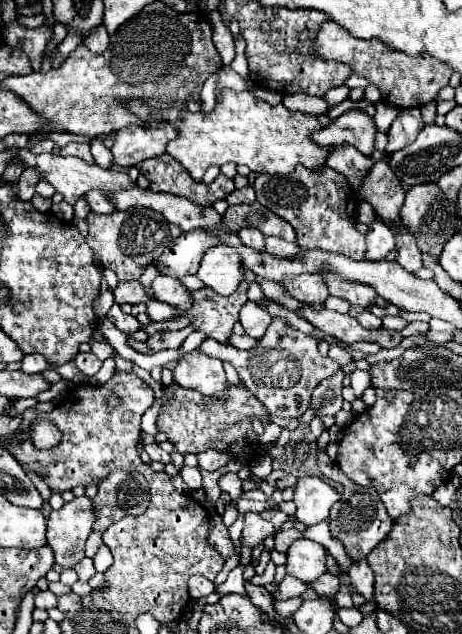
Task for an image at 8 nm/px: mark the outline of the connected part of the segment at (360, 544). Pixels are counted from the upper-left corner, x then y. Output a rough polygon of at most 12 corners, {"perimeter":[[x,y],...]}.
{"perimeter":[[319,453],[319,471],[341,485],[329,527],[351,561],[393,527],[373,487],[355,485]]}

